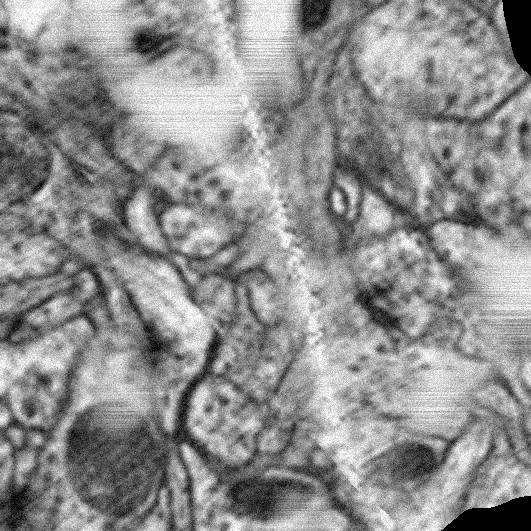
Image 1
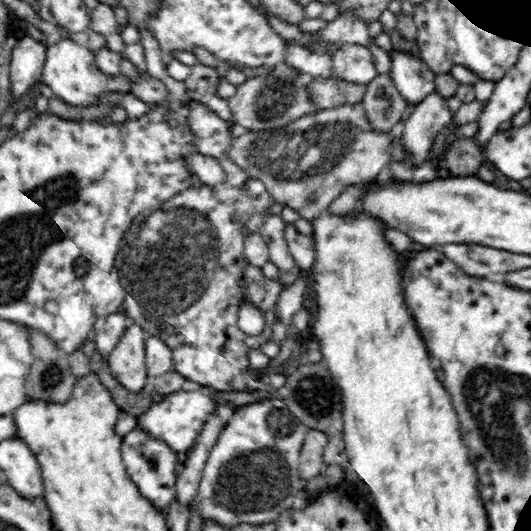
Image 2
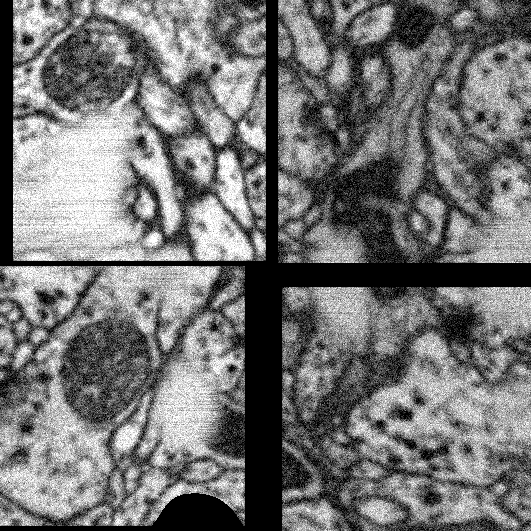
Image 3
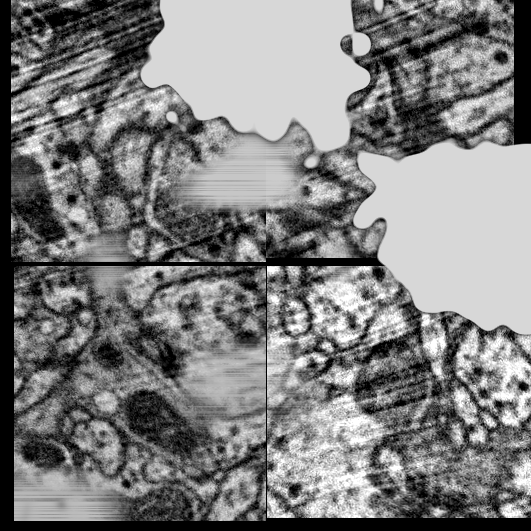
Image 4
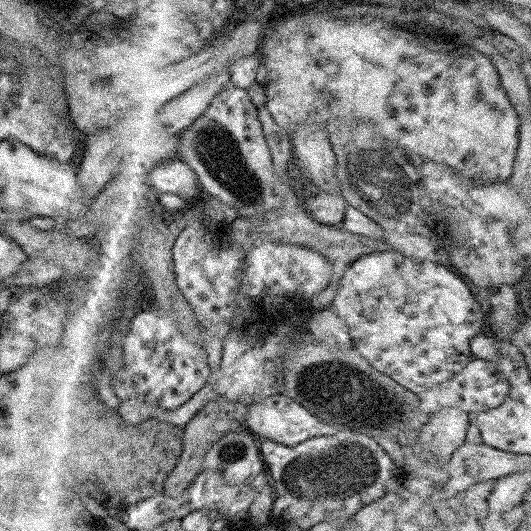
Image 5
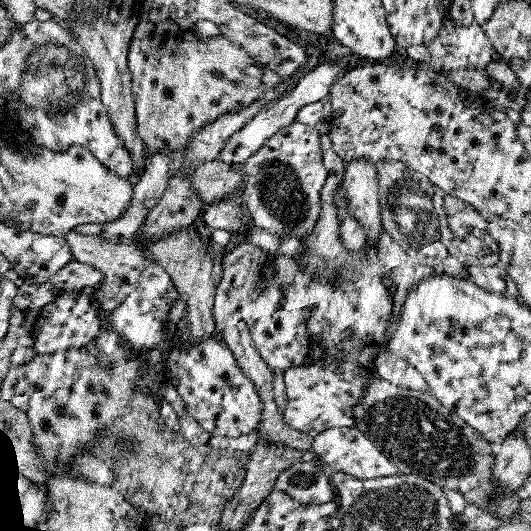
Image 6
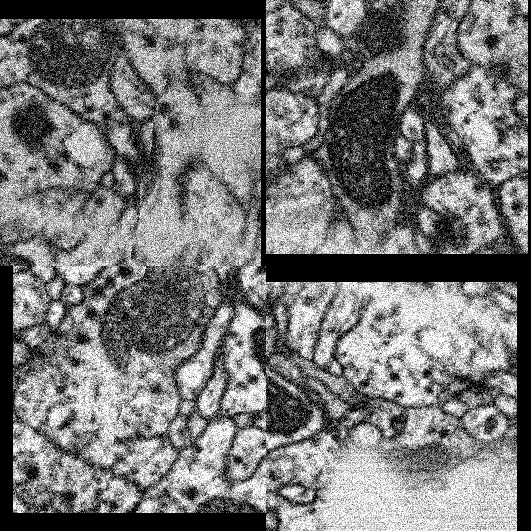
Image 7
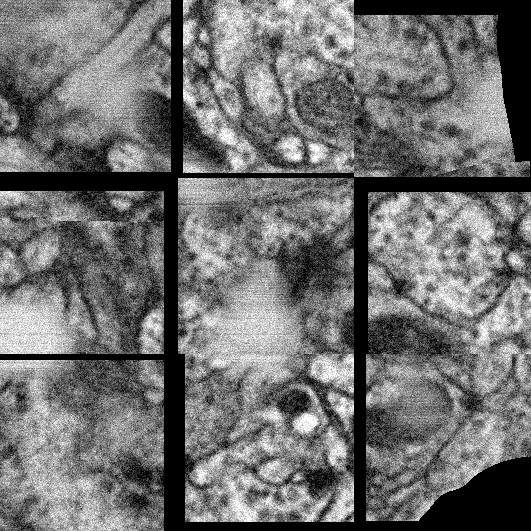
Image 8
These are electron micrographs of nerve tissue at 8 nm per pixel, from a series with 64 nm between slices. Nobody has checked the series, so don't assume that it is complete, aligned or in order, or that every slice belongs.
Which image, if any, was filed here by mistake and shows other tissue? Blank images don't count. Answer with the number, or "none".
2

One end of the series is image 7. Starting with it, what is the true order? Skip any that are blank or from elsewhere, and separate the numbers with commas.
7, 3, 1, 4, 8, 5, 6

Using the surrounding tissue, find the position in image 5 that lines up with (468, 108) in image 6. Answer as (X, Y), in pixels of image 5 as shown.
(444, 53)

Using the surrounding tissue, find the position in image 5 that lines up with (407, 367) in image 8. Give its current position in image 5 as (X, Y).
(343, 430)

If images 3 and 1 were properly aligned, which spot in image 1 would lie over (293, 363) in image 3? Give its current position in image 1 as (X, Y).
(261, 393)

